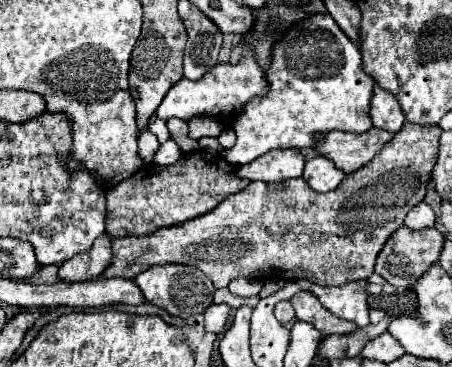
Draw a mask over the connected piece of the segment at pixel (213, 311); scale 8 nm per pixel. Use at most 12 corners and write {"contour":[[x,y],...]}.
{"contour":[[226,303],[210,305],[204,313],[206,331],[220,333],[228,321]]}

